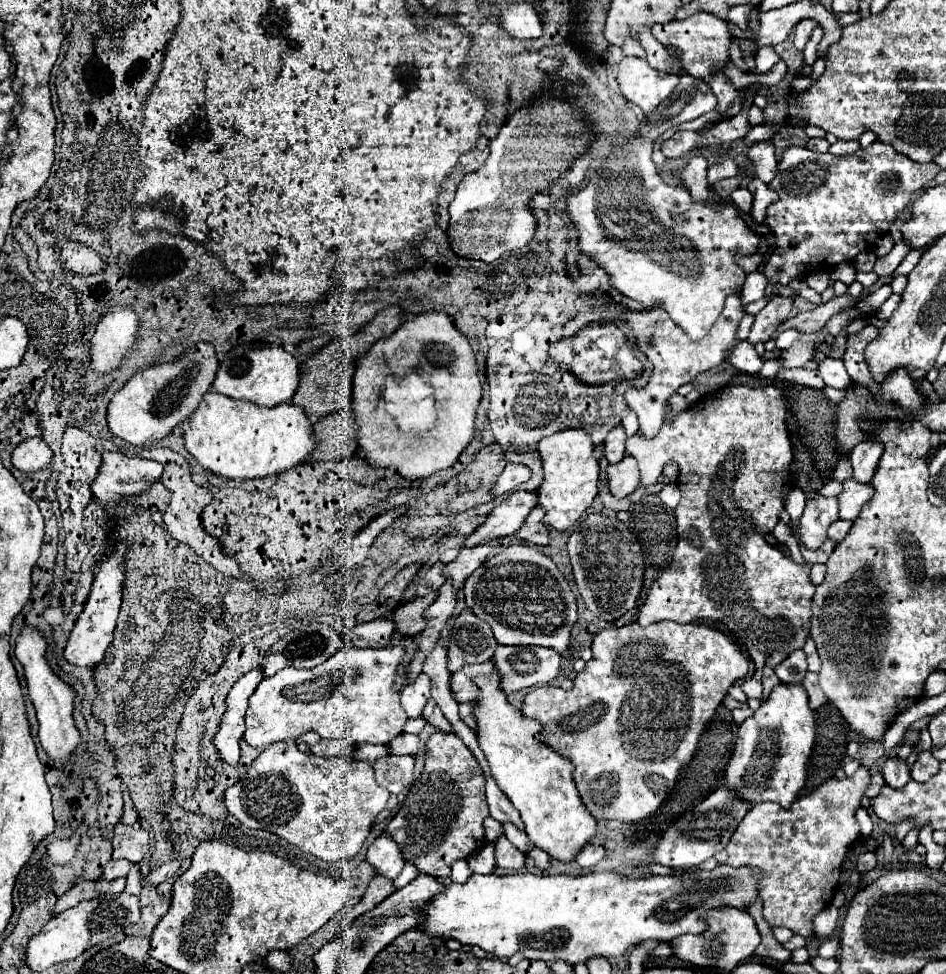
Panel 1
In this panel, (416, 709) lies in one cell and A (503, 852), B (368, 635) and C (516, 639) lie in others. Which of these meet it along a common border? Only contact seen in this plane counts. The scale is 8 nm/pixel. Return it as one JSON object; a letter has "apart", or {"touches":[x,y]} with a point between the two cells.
{"A":"apart","B":"apart","C":"apart"}

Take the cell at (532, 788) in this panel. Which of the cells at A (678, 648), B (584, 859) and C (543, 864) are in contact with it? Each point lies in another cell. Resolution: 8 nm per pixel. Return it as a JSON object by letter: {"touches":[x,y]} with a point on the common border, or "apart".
{"A":{"touches":[563,755]},"B":{"touches":[579,850]},"C":{"touches":[544,851]}}

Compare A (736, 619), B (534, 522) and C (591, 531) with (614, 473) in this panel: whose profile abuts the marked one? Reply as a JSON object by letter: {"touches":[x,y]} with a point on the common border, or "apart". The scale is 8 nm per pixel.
{"A":{"touches":[637,467]},"B":"apart","C":"apart"}

